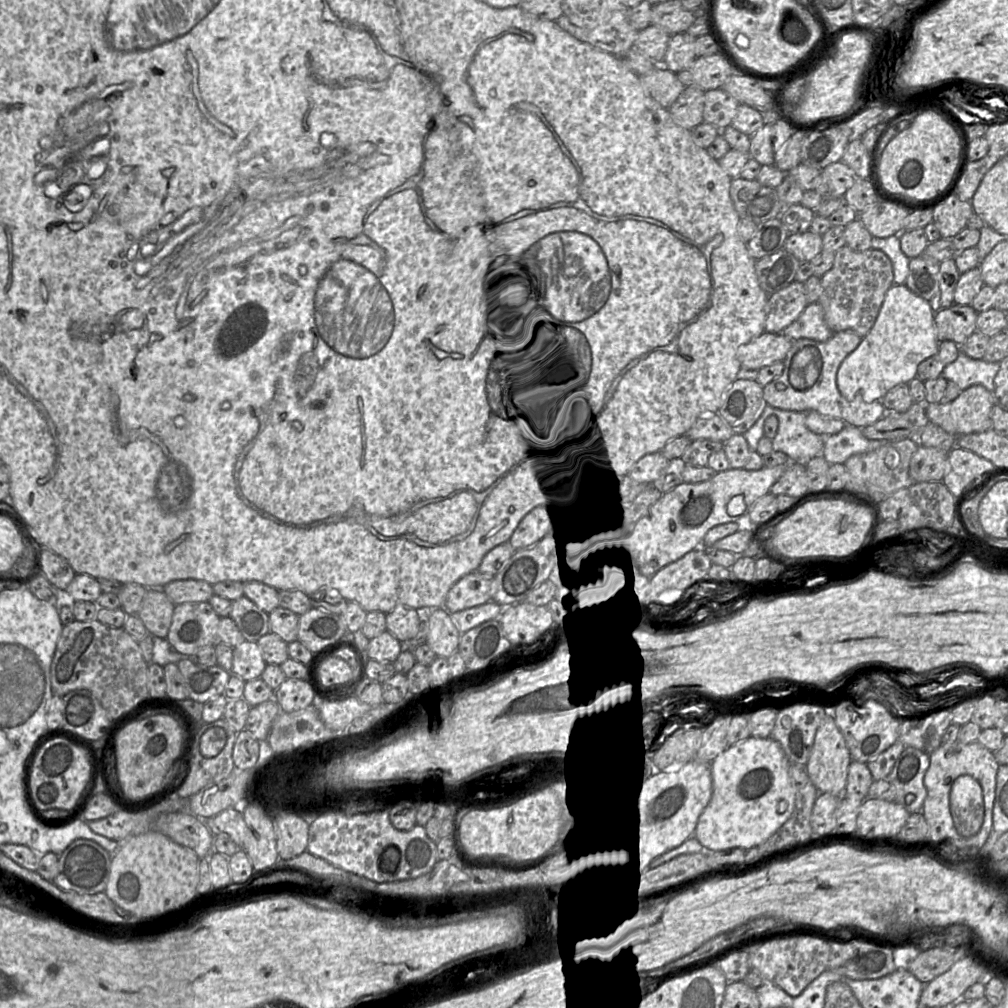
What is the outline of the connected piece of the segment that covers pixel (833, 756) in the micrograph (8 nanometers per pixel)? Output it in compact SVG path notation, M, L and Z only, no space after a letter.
M830 713L818 727L805 766L819 793L841 797L846 787L848 766L852 759L845 740Z

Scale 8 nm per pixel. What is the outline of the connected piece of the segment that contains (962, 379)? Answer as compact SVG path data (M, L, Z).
M960 351L956 360L944 367L941 376L957 385L961 391L972 385L982 385L993 393L998 370L998 362L975 360Z

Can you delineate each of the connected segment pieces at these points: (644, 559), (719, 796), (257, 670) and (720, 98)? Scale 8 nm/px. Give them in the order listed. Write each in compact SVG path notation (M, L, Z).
M787 466L762 467L756 471L729 468L707 481L681 483L663 494L623 533L628 579L648 582L662 568L702 546L704 536L715 526L731 522L747 525L747 514L754 503L769 493Z
M749 736L729 746L710 764L712 795L698 818L693 837L712 851L752 848L766 841L788 820L794 809L795 788L788 774L789 766L779 743L770 737Z
M245 640L233 648L231 673L243 681L260 678L265 667L266 662L257 642Z
M723 88L710 89L704 93L703 121L718 129L731 125L739 102Z

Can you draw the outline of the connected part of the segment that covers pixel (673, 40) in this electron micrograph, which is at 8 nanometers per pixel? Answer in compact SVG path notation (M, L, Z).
M688 32L671 35L668 47L661 65L674 73L687 68L697 57L695 53L695 39Z

